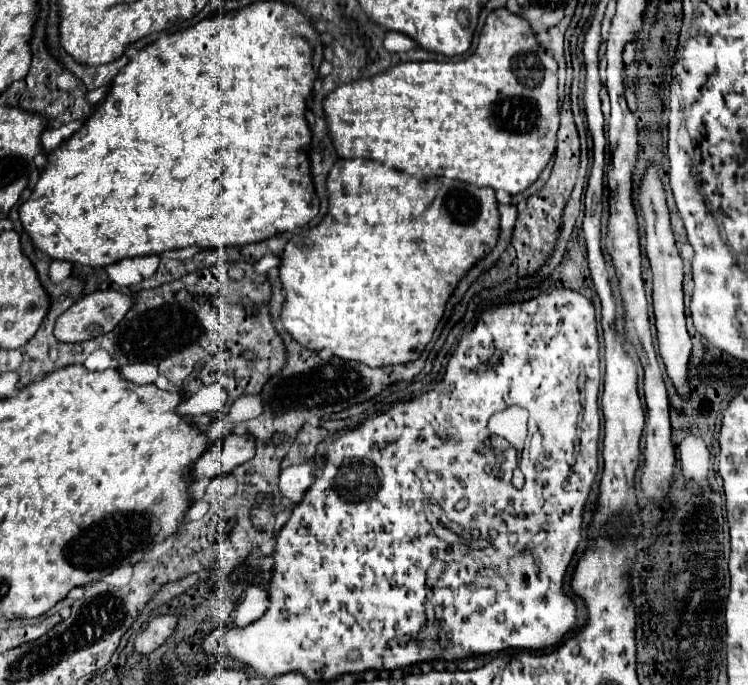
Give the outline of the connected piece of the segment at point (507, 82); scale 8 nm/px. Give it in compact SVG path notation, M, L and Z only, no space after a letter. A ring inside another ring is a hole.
M498 8L488 16L478 48L470 58L451 64L432 60L392 66L382 74L330 92L324 100L324 112L340 158L370 158L410 176L444 176L518 194L538 180L556 152L558 72L554 58L538 44L530 24L508 8Z

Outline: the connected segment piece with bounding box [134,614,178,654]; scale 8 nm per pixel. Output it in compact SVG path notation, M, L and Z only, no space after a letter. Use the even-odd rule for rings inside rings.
M168 614L150 620L148 628L142 634L138 634L138 638L134 642L136 652L150 654L156 648L160 648L162 644L166 644L168 638L174 634L176 624L178 624L178 618L176 616L168 616Z

